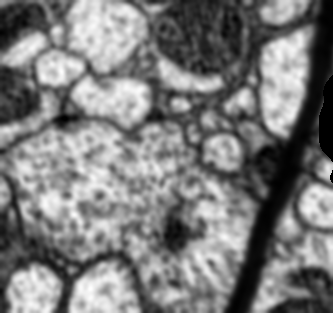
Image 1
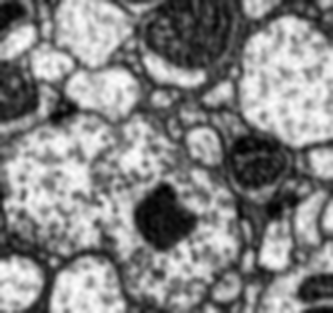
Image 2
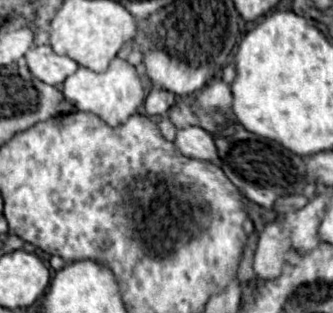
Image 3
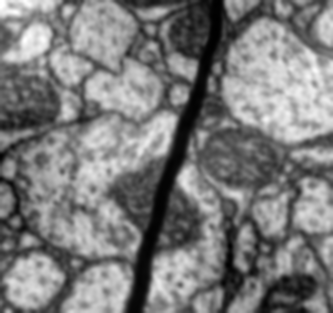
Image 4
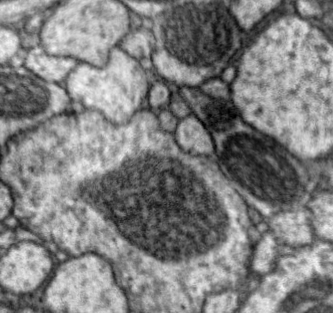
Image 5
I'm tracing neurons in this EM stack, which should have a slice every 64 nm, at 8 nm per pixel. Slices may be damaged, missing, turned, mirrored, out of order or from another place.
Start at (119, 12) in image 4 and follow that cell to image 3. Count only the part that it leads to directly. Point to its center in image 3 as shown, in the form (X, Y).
(93, 32)

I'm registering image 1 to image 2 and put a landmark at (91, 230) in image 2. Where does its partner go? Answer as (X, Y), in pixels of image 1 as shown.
(112, 233)

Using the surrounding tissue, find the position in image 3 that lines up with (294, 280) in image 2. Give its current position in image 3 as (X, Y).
(289, 284)

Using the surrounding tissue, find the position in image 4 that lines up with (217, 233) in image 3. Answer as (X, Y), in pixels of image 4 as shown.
(199, 235)

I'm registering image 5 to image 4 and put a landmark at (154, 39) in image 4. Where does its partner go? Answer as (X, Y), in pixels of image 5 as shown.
(145, 33)

